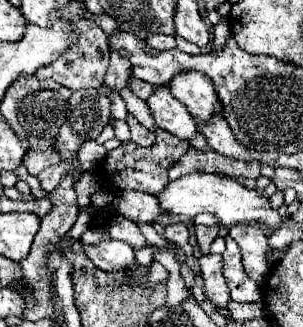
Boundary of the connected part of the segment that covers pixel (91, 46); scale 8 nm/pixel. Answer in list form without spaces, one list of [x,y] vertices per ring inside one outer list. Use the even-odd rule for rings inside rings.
[[[82,20],[82,24],[76,24],[76,30],[80,32],[80,40],[72,46],[70,52],[64,52],[58,60],[52,64],[40,68],[36,72],[38,80],[54,80],[72,92],[76,90],[86,90],[86,88],[100,88],[106,76],[108,68],[108,58],[110,58],[110,48],[108,48],[108,34],[94,22],[94,20]]]

